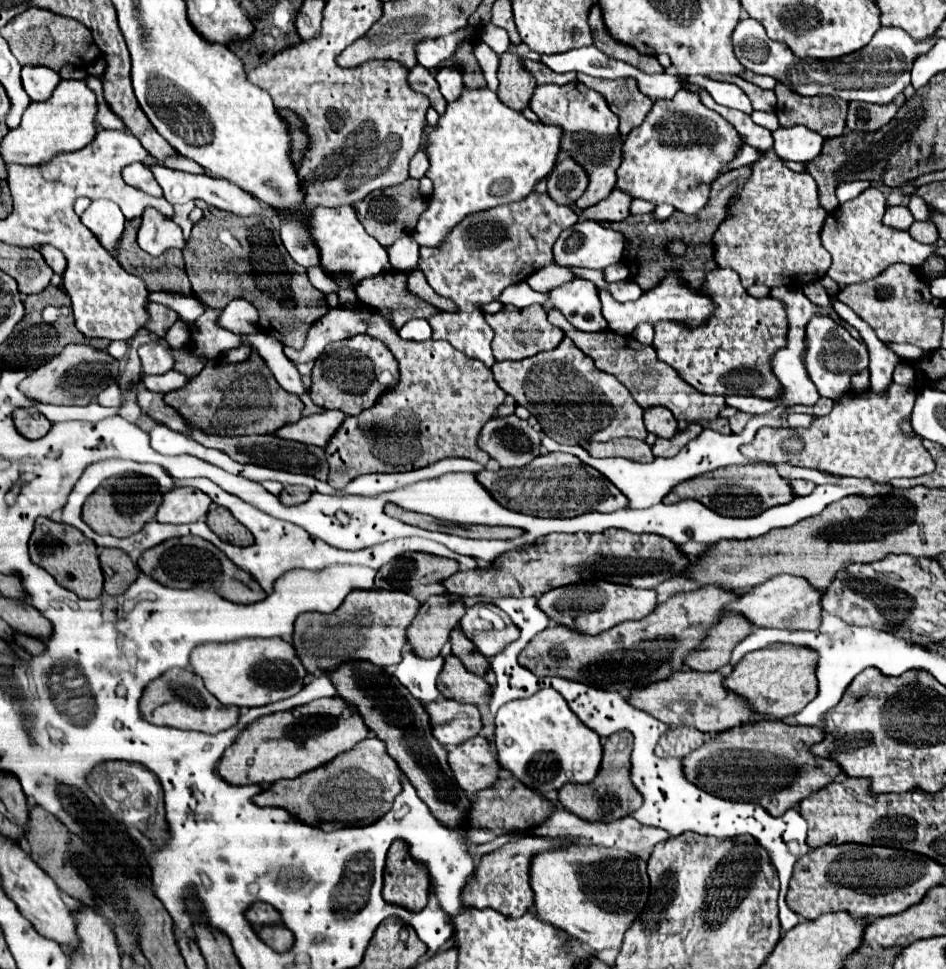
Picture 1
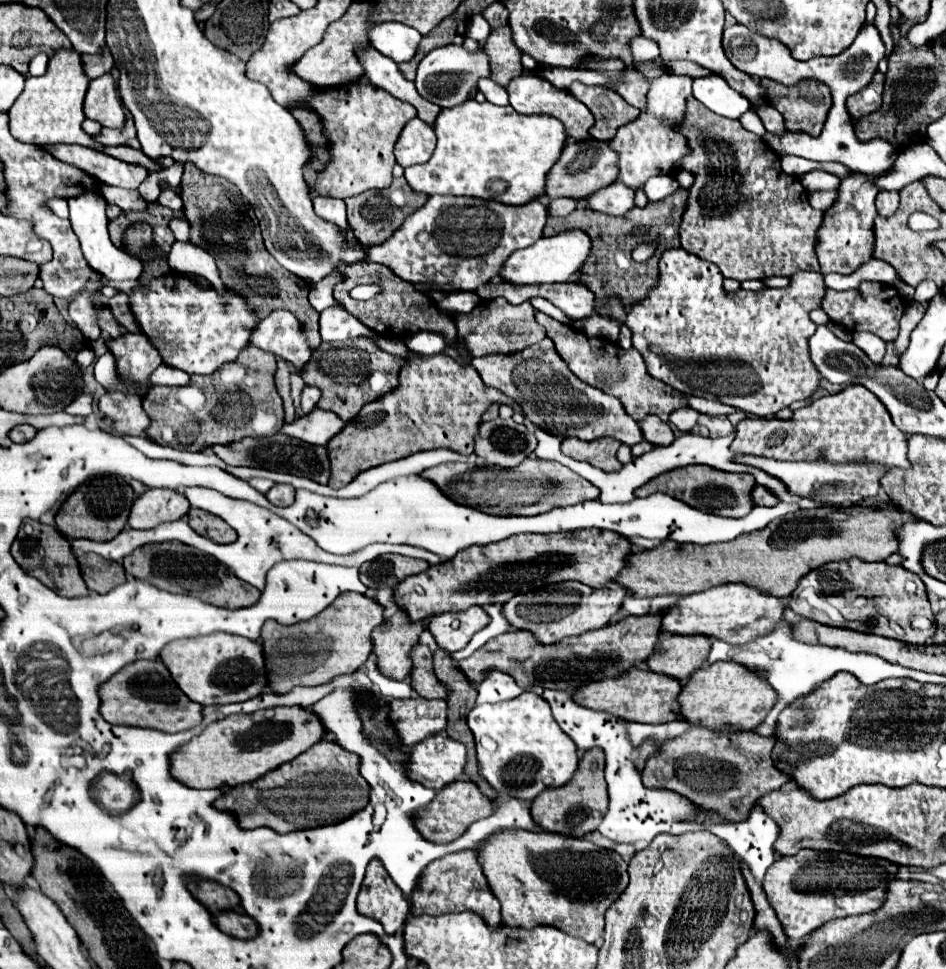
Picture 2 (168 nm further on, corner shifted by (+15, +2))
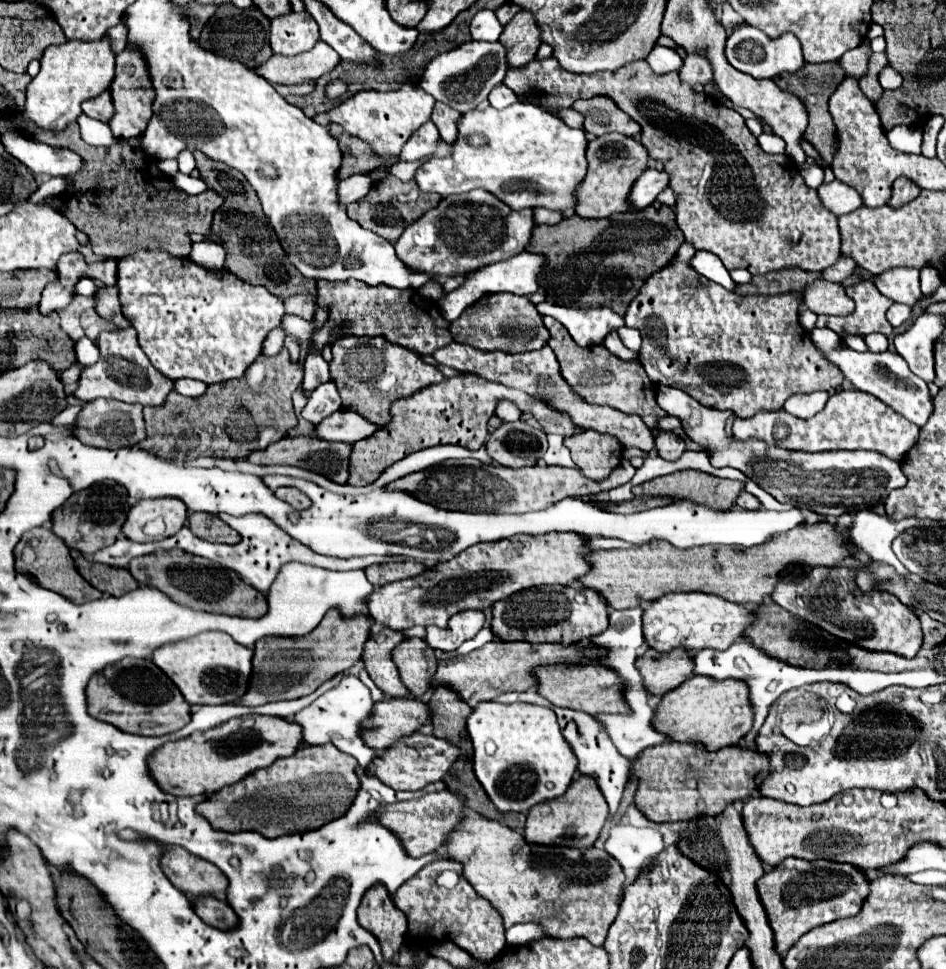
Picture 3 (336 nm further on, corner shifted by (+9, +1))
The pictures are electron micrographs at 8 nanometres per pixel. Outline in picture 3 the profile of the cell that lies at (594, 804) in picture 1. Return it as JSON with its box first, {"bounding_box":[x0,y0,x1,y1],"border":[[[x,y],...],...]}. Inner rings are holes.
{"bounding_box":[524,776,608,848],"border":[[[578,776],[562,794],[560,798],[552,798],[550,802],[542,802],[538,806],[532,806],[524,836],[528,842],[538,844],[554,844],[554,846],[574,846],[574,848],[590,848],[602,826],[608,818],[608,804],[602,798],[602,792],[598,790],[598,784],[590,776]]]}

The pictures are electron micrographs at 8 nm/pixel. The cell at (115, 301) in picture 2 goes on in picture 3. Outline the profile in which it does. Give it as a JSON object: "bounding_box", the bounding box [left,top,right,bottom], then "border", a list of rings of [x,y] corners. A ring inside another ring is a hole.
{"bounding_box":[96,286,132,328],"border":[[[106,286],[106,288],[100,288],[98,290],[98,304],[96,304],[96,310],[98,314],[116,324],[118,328],[130,328],[132,324],[126,320],[126,316],[122,314],[122,306],[120,306],[120,300],[118,300],[118,288],[116,286]]]}

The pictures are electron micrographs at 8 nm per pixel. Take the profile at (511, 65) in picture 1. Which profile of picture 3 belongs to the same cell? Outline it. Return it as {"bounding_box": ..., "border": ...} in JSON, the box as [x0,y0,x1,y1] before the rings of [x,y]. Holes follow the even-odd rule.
{"bounding_box":[498,10,540,68],"border":[[[520,10],[502,30],[502,36],[498,40],[506,48],[506,60],[510,68],[526,66],[534,60],[536,50],[540,46],[540,34],[538,26],[530,12]]]}

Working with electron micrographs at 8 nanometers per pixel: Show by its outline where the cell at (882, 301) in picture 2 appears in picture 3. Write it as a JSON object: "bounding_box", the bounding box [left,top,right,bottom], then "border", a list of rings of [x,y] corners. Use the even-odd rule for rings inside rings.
{"bounding_box":[818,282,894,336],"border":[[[862,282],[852,288],[846,288],[846,294],[856,302],[856,310],[848,316],[818,316],[818,328],[830,328],[840,336],[846,334],[872,334],[880,332],[892,336],[892,324],[886,318],[888,308],[894,304],[890,298],[880,294],[874,282]]]}

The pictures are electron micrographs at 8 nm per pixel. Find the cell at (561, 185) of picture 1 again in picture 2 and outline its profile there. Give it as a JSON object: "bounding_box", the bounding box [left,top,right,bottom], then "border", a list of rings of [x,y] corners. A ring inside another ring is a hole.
{"bounding_box":[546,137,618,203],"border":[[[588,137],[584,141],[578,141],[578,149],[576,149],[576,143],[568,143],[562,151],[560,161],[548,173],[546,197],[548,199],[572,197],[578,203],[586,203],[592,193],[596,193],[598,189],[608,187],[616,181],[616,177],[618,177],[616,161],[618,161],[618,153],[608,145],[608,141],[596,141],[596,139]],[[576,161],[578,161],[578,165],[576,165]]]}

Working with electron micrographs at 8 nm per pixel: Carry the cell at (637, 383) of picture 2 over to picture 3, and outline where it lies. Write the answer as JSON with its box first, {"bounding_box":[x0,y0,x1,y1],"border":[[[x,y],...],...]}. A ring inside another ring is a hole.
{"bounding_box":[544,316,666,430],"border":[[[544,316],[544,324],[550,330],[548,346],[556,352],[562,376],[566,382],[590,404],[608,404],[626,414],[638,414],[644,424],[654,430],[658,420],[666,416],[666,412],[656,402],[656,386],[646,376],[640,360],[620,360],[618,356],[610,354],[604,346],[576,346],[570,338],[568,330],[554,318]]]}

